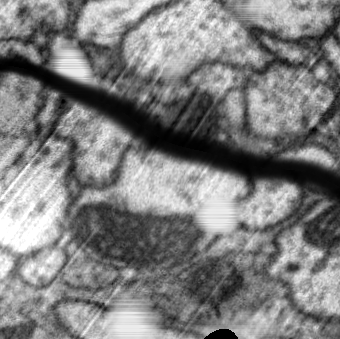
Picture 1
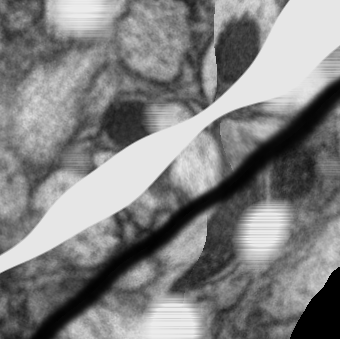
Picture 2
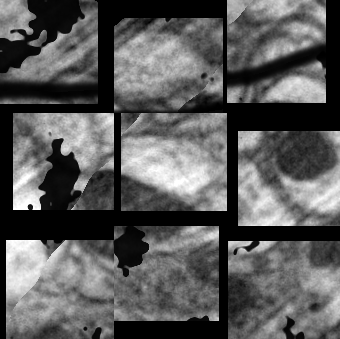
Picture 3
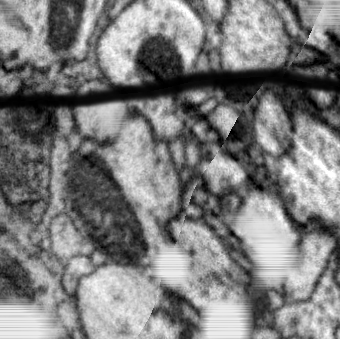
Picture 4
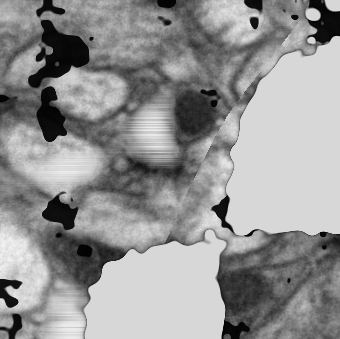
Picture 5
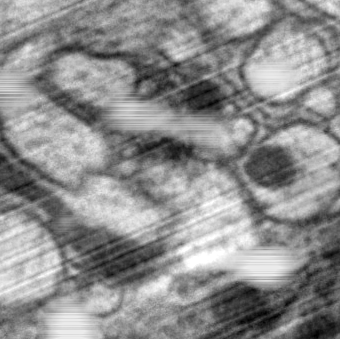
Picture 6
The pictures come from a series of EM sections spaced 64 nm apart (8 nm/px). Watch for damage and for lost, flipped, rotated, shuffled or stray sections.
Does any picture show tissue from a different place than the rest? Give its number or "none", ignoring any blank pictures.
none

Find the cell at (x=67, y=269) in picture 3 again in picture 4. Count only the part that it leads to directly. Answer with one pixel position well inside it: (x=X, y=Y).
(x=78, y=264)

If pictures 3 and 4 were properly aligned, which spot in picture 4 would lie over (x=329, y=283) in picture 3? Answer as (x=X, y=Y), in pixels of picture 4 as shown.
(x=30, y=50)

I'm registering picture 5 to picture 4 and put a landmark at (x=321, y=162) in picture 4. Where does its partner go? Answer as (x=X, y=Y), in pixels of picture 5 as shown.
(x=151, y=23)

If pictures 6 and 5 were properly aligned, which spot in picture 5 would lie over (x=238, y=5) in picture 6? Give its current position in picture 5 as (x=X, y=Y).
(x=229, y=19)

